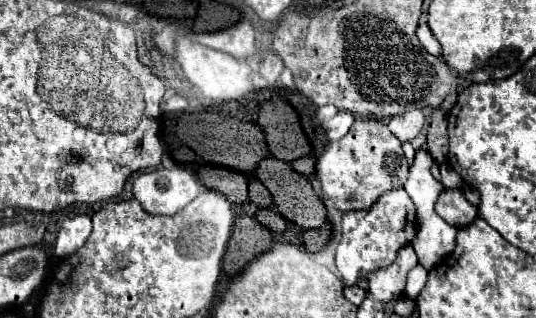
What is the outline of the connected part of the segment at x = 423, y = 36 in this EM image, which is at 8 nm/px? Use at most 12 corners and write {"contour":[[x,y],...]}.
{"contour":[[424,18],[418,24],[416,38],[434,56],[440,56],[440,46],[432,36]]}

